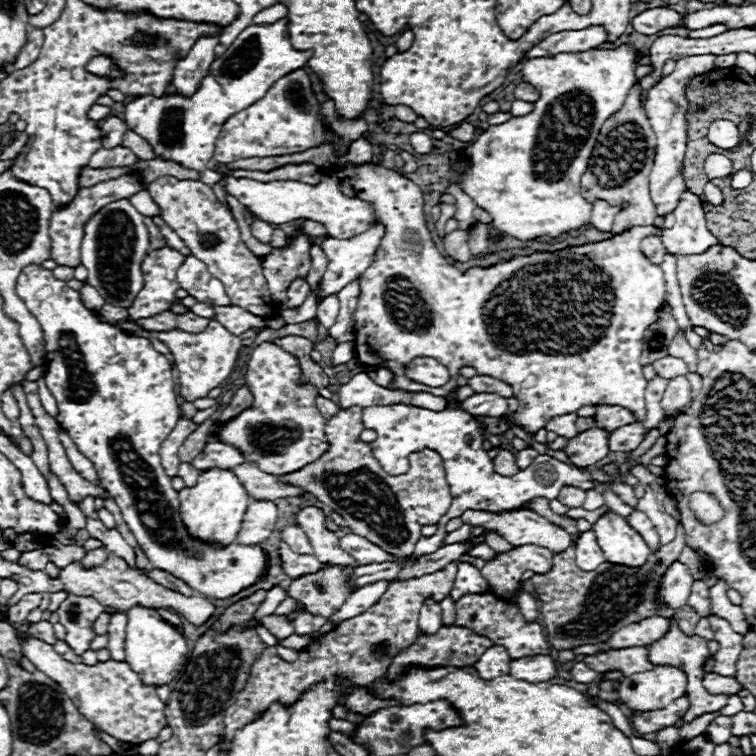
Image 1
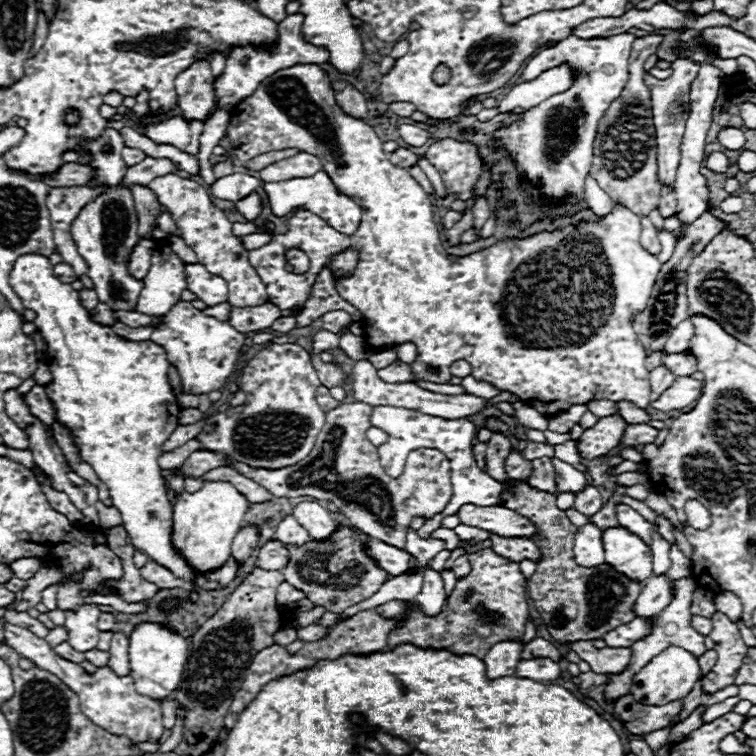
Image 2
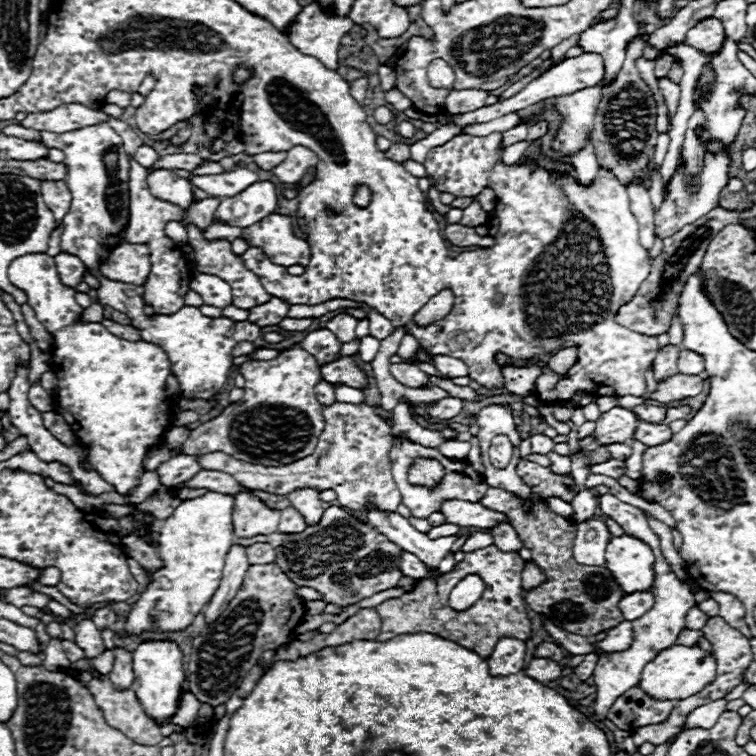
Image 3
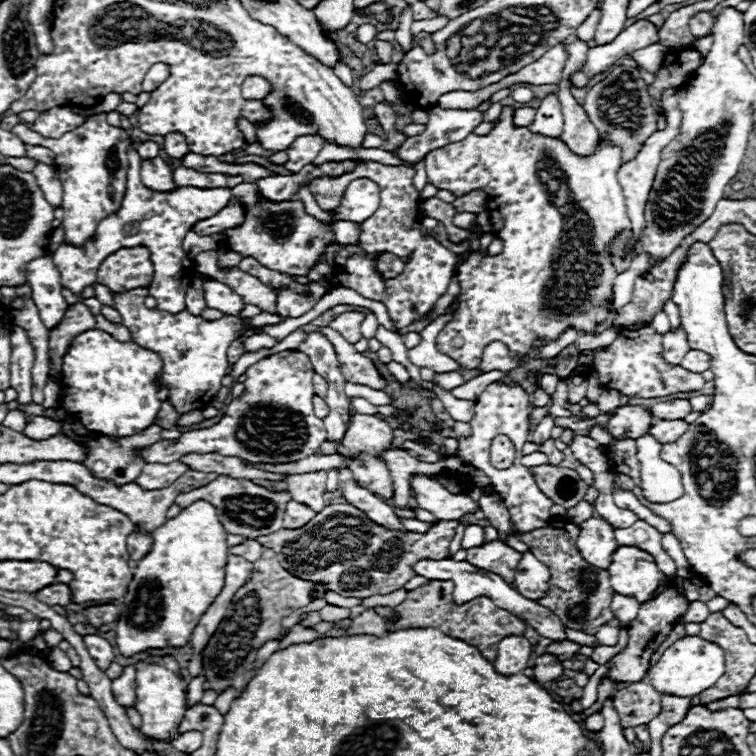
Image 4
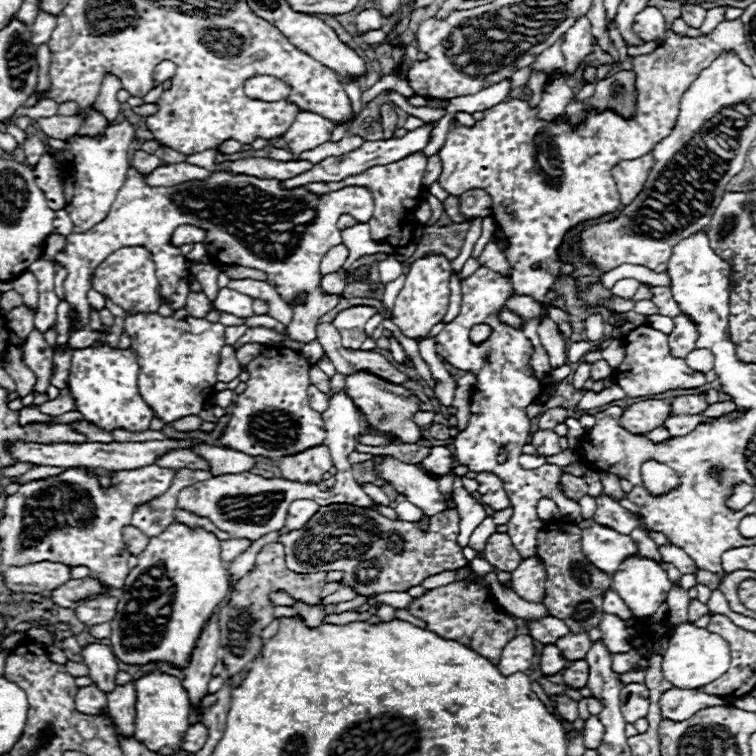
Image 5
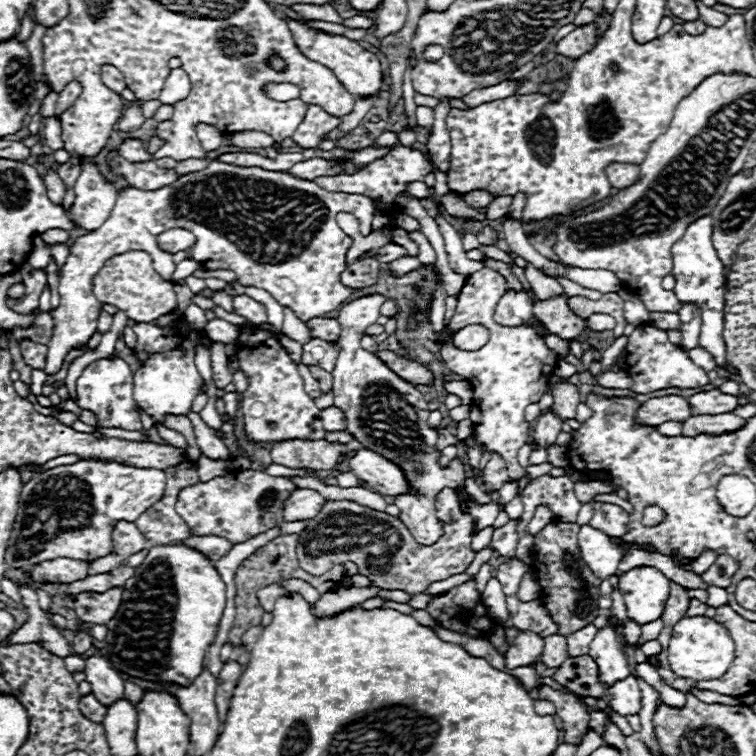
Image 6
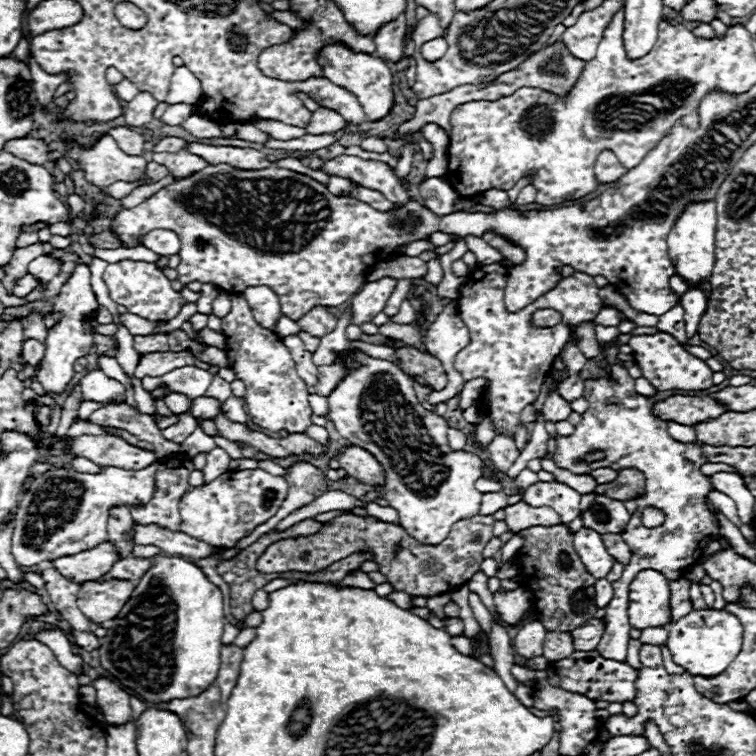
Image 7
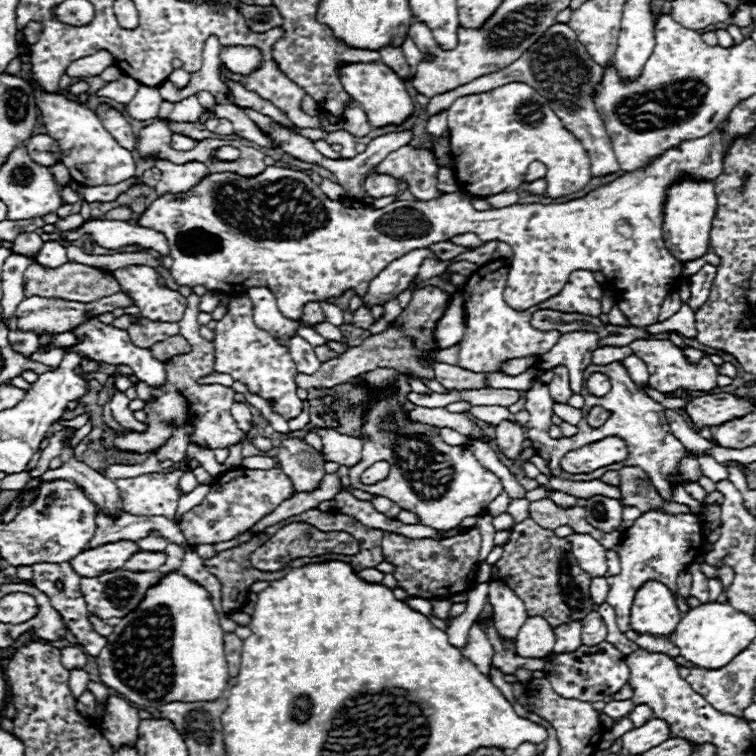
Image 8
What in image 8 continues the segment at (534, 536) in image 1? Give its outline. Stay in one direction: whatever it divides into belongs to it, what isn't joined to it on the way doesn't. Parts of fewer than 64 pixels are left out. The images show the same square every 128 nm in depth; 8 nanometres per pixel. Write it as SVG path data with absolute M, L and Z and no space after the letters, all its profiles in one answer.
M320 430L326 460L340 466L356 466L362 460L362 444L358 438L338 434L336 430Z

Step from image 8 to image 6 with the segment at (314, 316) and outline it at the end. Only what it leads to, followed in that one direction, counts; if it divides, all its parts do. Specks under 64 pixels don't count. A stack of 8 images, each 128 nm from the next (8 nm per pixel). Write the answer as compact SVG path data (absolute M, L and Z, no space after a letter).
M314 318L308 322L312 336L326 340L326 342L336 342L340 338L340 326L334 318Z

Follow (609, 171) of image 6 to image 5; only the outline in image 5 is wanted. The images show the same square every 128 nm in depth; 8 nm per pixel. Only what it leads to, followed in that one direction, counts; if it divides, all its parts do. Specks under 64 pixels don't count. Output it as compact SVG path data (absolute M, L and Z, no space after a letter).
M650 152L648 156L642 156L636 160L624 160L624 162L616 164L616 168L612 168L612 178L618 186L620 200L624 206L628 206L636 198L636 194L644 188L648 170L652 170L654 164L656 164L656 160Z

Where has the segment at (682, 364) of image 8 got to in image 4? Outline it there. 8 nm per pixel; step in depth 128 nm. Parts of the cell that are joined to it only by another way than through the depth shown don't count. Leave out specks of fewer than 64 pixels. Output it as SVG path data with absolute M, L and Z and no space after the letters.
M642 328L640 334L634 332L622 332L624 336L618 336L608 350L596 348L594 360L588 366L588 374L596 372L598 380L608 390L618 390L630 398L660 398L670 396L678 392L696 392L704 386L702 374L694 374L684 370L682 366L670 366L662 358L662 334L658 334L654 328Z

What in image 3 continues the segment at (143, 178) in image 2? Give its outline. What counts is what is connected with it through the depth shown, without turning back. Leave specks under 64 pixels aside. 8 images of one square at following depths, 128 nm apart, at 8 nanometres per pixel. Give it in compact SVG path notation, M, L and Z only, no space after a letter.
M168 154L168 156L158 156L158 160L146 168L146 172L152 172L154 168L168 168L168 170L192 170L202 162L202 158L194 154Z

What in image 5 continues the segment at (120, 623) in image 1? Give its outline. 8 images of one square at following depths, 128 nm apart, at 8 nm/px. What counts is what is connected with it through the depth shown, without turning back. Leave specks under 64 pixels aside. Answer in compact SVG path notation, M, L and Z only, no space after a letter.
M116 684L116 688L106 694L108 698L108 716L114 722L114 730L120 734L134 734L134 720L136 720L136 690L134 684Z

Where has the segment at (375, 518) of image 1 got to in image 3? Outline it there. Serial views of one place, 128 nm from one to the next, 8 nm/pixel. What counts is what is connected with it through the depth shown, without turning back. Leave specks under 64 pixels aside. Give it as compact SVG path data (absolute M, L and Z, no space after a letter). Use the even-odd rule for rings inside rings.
M334 402L332 406L324 406L324 432L316 444L316 452L306 456L304 460L296 460L296 464L282 464L282 466L260 466L260 464L246 464L236 460L224 452L210 452L198 456L198 462L204 470L220 470L232 474L240 484L262 490L270 494L294 492L296 488L320 488L334 490L336 500L342 508L348 508L354 514L368 514L368 504L380 512L396 512L402 502L402 496L392 480L388 450L392 446L390 426L380 420L374 412L376 406L370 404L344 404ZM417 458L408 472L408 482L416 486L434 488L440 484L440 476L444 476L444 466L435 459Z

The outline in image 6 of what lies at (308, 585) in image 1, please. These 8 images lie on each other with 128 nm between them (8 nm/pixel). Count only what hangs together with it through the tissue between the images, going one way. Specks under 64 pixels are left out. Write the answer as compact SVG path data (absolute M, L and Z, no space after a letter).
M444 488L437 495L436 510L437 517L444 523L444 534L436 544L424 546L412 538L408 528L398 518L386 512L370 510L352 500L328 500L316 518L310 520L306 530L300 532L298 564L308 574L320 576L336 564L354 562L358 574L366 576L372 586L420 594L428 584L464 572L474 560L474 552L470 550L472 518L461 512L452 488Z

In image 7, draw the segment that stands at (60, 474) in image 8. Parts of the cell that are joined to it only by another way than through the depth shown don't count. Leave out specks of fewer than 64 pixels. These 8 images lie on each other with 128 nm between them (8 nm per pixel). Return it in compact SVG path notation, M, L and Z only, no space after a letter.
M116 506L110 510L108 518L108 542L116 544L116 550L120 552L120 558L128 556L132 552L132 516L126 506Z

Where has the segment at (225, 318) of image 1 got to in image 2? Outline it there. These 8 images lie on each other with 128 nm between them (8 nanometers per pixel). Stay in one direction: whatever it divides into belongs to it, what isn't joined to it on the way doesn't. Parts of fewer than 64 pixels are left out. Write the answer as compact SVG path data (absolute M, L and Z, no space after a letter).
M262 304L256 308L230 308L230 318L228 324L232 324L234 328L240 328L240 332L244 334L252 334L252 332L260 332L272 326L274 320L278 320L282 314L282 310L274 304Z

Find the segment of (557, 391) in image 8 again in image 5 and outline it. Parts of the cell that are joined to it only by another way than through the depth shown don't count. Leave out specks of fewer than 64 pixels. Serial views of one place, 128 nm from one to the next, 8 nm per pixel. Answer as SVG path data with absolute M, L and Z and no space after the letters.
M538 430L532 434L532 444L538 454L542 456L554 456L560 452L558 448L558 434L554 430Z

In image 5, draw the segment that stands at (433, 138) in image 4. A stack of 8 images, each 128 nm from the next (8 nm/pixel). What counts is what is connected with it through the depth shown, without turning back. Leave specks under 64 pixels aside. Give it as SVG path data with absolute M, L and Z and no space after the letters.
M430 122L430 124L424 124L422 128L418 130L412 130L408 132L404 138L390 138L390 140L376 140L376 142L364 142L358 150L352 150L348 154L342 154L342 156L332 156L332 158L326 158L318 164L314 164L308 172L302 172L300 176L294 176L294 178L288 178L284 180L284 188L300 188L300 186L306 186L310 182L338 182L338 180L344 180L348 176L356 176L376 164L390 164L390 162L398 162L414 152L422 152L426 148L426 144L430 142L430 132L434 130L436 122Z

